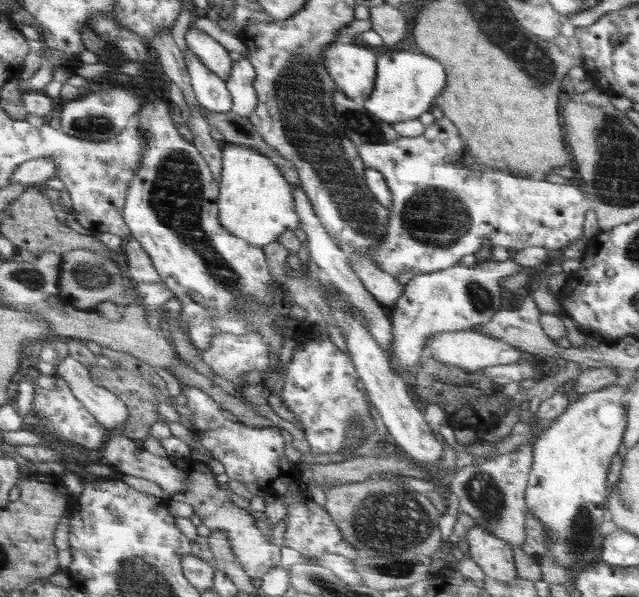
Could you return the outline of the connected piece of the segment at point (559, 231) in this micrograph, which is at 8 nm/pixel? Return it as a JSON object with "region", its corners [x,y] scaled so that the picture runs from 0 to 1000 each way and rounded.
{"region":[[[692,196],[681,201],[673,214],[665,214],[664,223],[654,229],[635,231],[626,229],[620,236],[607,240],[568,240],[567,243],[557,243],[559,251],[563,255],[565,268],[571,275],[571,280],[582,281],[598,288],[606,308],[610,313],[612,325],[615,327],[615,340],[607,348],[609,374],[606,374],[606,384],[603,385],[603,395],[596,400],[593,410],[584,410],[576,414],[579,437],[585,439],[598,454],[609,456],[610,461],[623,464],[629,454],[646,454],[651,459],[668,459],[673,456],[689,454],[695,449],[710,447],[720,442],[718,437],[728,427],[743,425],[757,404],[767,404],[767,410],[782,412],[790,415],[806,415],[808,420],[825,414],[851,414],[867,422],[876,422],[883,414],[889,414],[892,407],[912,394],[912,374],[914,360],[917,353],[925,348],[925,340],[914,320],[905,318],[901,312],[870,308],[848,298],[817,298],[808,296],[795,288],[778,285],[768,280],[761,280],[756,273],[748,273],[736,263],[729,255],[726,245],[726,235],[720,229],[717,216],[700,198]]]}

